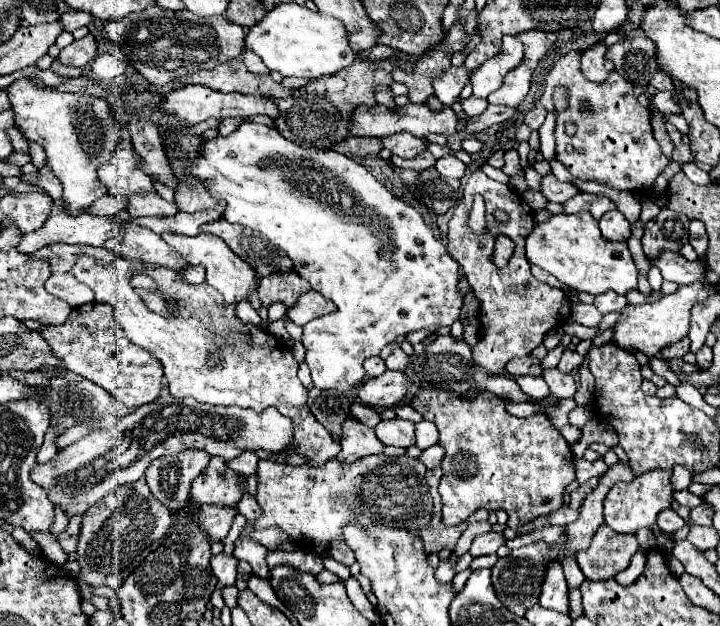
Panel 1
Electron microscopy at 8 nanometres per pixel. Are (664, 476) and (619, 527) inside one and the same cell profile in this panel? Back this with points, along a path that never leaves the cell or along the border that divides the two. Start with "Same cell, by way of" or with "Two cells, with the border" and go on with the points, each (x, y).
Same cell, by way of (634, 518), (627, 523)

